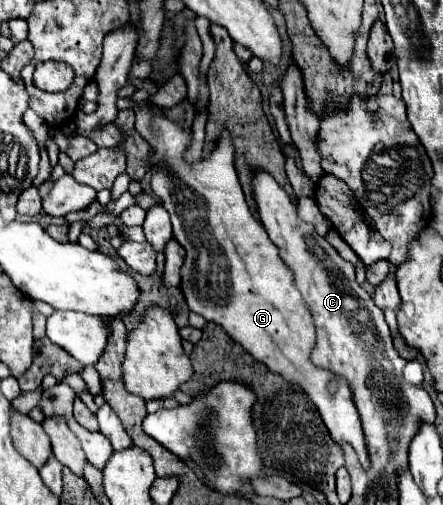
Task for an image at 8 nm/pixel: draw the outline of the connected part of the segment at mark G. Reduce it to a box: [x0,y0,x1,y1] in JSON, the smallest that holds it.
[127,77,371,469]

